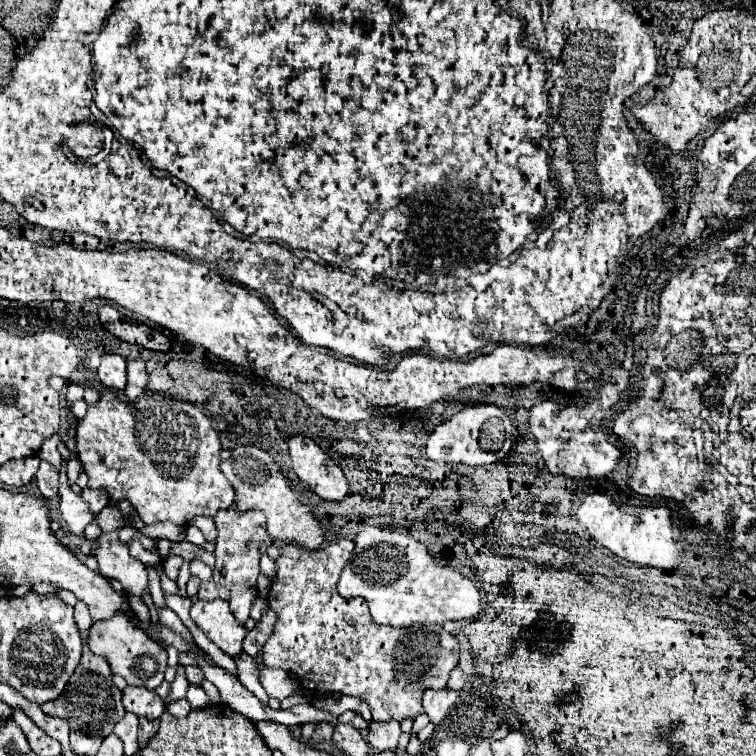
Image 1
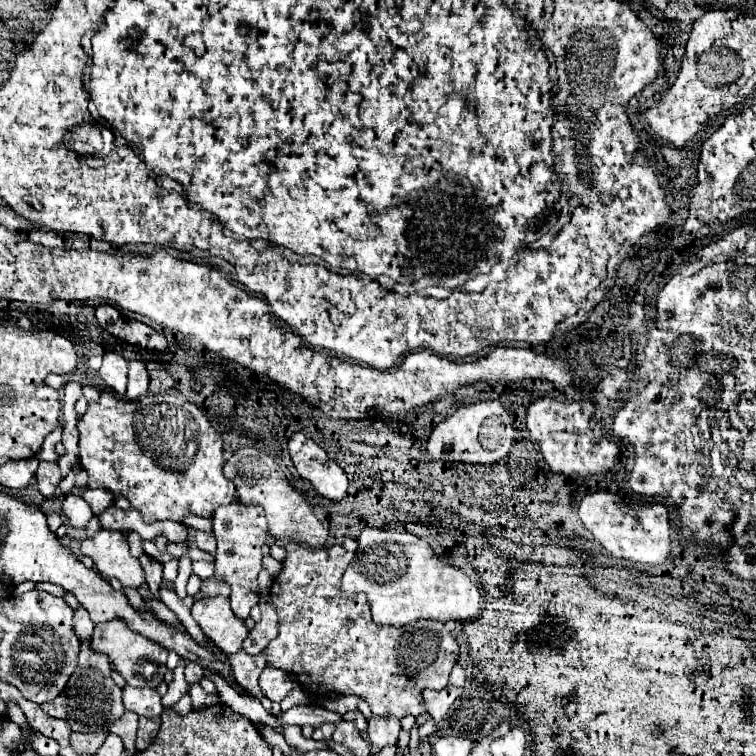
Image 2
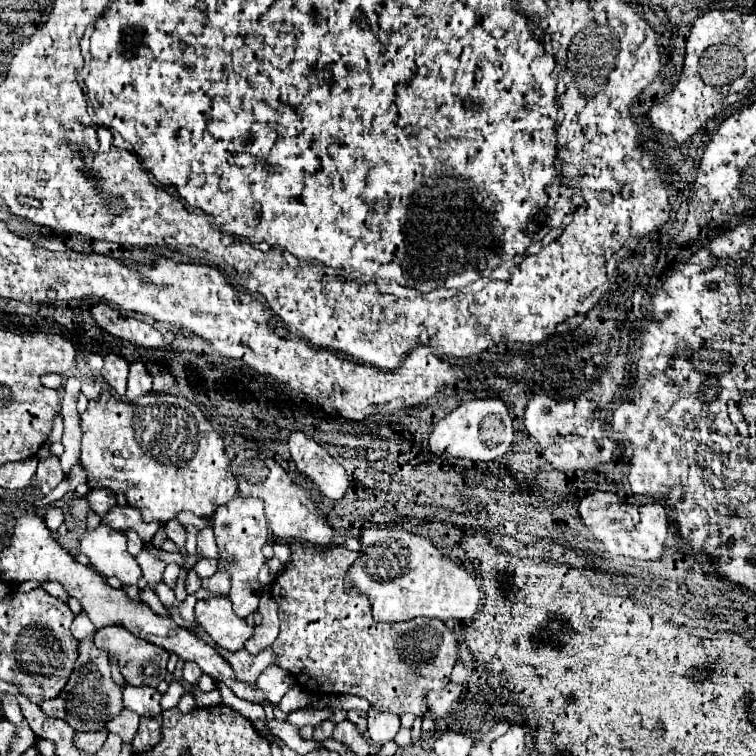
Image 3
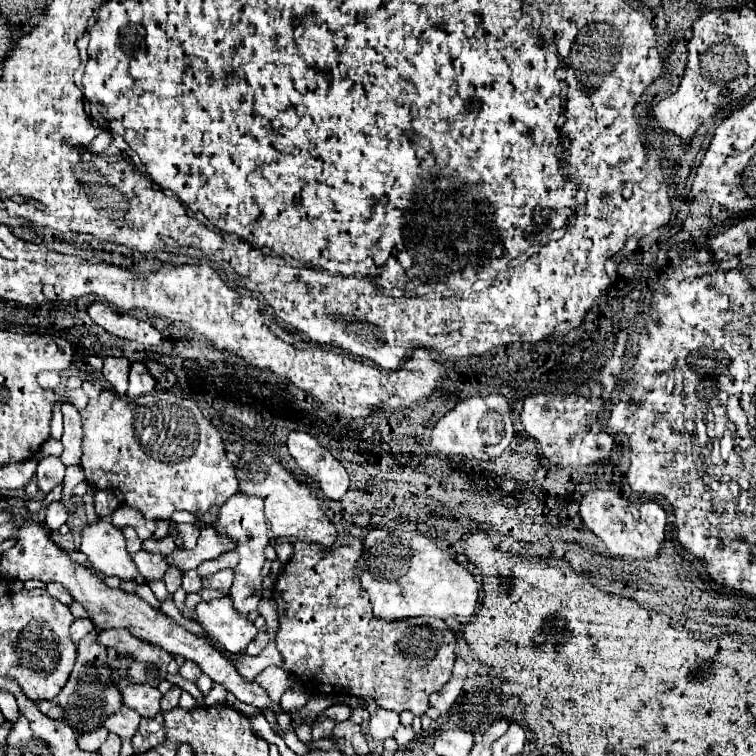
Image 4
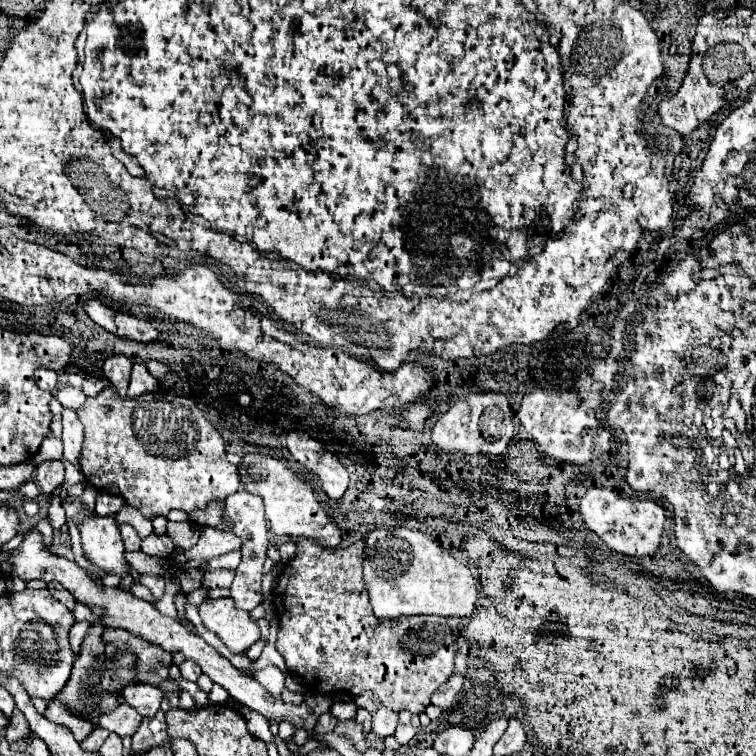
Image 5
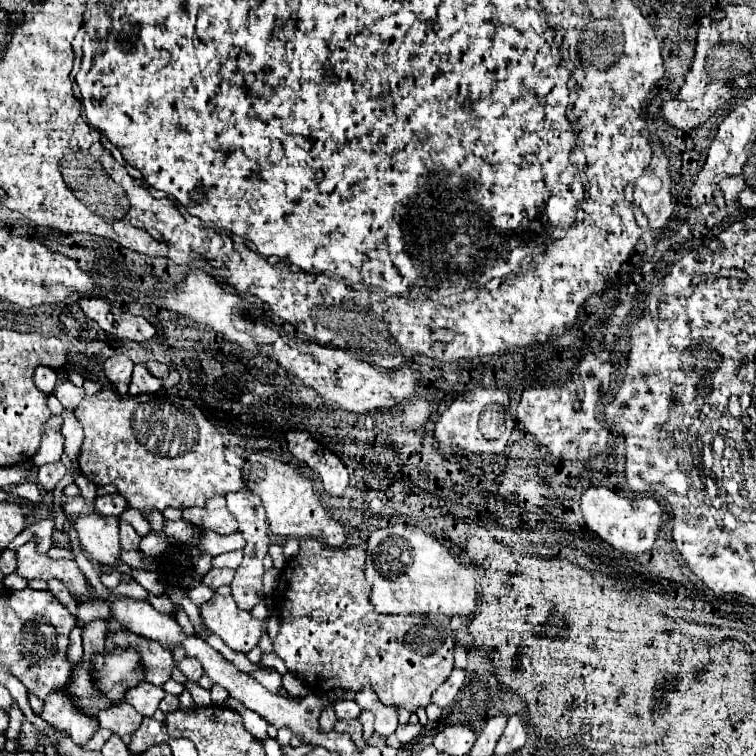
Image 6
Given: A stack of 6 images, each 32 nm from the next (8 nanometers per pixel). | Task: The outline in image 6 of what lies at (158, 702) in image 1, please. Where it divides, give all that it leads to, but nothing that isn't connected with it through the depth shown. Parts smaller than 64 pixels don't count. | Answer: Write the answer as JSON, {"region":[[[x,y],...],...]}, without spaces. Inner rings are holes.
{"region":[[[142,682],[136,688],[126,692],[126,702],[130,702],[142,716],[152,716],[158,710],[160,700],[164,698],[162,686],[154,686],[150,682]]]}

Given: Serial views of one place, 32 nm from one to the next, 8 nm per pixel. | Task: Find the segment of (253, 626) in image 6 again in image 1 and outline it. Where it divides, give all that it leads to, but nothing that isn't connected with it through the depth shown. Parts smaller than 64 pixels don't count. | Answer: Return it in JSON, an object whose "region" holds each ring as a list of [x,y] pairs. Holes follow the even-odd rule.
{"region":[[[198,600],[192,606],[192,620],[202,632],[228,656],[236,656],[242,650],[246,628],[234,620],[226,600]]]}

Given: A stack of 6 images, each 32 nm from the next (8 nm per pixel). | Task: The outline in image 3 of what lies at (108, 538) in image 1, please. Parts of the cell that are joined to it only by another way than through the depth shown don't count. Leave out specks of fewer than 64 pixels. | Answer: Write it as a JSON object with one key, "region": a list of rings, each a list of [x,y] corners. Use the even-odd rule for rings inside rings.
{"region":[[[100,522],[94,530],[86,530],[80,540],[80,551],[102,576],[116,576],[122,584],[138,584],[140,566],[126,550],[126,536]]]}

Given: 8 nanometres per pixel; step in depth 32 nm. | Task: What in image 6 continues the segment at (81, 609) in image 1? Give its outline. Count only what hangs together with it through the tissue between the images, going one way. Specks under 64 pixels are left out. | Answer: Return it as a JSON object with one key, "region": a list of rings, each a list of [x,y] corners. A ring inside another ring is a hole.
{"region":[[[82,624],[76,626],[76,628],[70,632],[70,648],[66,650],[66,656],[68,656],[68,660],[70,660],[72,670],[82,662],[82,656],[84,656],[84,650],[82,650]]]}

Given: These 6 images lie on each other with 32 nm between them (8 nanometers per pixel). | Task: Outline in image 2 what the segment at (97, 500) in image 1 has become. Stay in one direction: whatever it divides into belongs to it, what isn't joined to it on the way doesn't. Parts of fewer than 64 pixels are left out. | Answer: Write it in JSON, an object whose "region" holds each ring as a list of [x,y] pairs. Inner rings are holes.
{"region":[[[86,490],[84,494],[82,494],[82,498],[90,504],[90,508],[92,508],[92,512],[96,514],[96,516],[100,516],[106,508],[110,508],[112,504],[114,504],[114,494],[112,492],[106,492],[106,490]]]}

